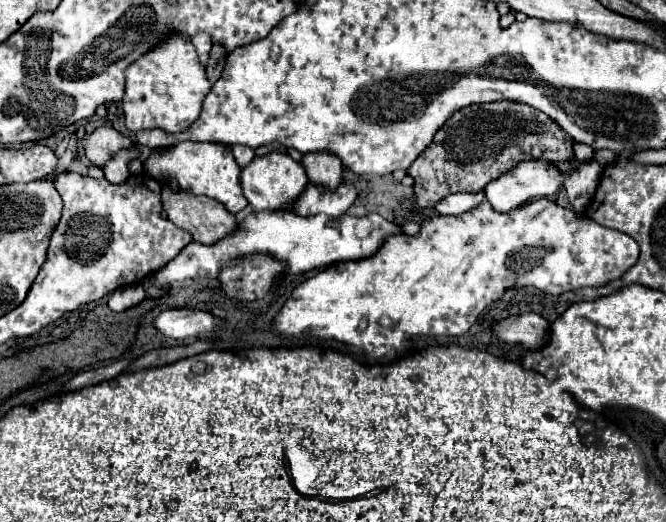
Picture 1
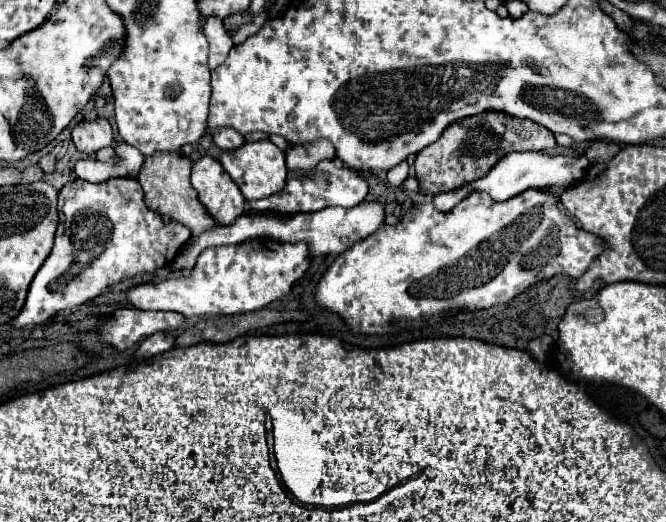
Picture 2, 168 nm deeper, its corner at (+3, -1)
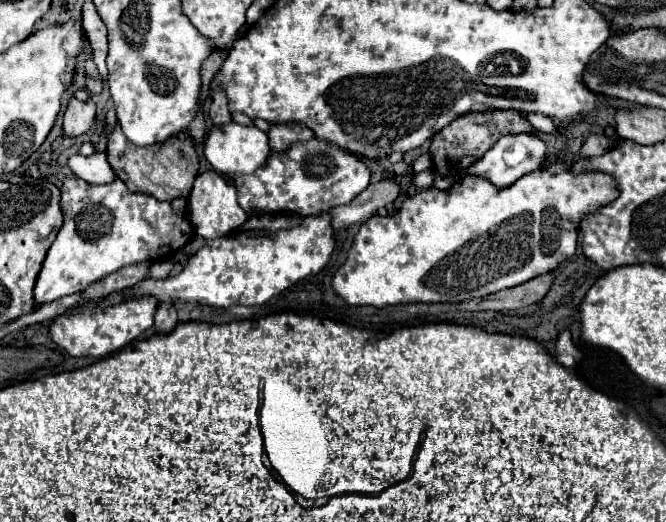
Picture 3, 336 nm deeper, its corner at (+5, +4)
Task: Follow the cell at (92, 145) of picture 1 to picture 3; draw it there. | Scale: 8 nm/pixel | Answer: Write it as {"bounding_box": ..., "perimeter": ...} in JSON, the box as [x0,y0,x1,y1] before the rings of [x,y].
{"bounding_box":[64,98,96,136],"perimeter":[[[72,98],[68,102],[68,110],[64,114],[64,134],[66,136],[80,136],[86,134],[96,120],[96,104],[92,100],[80,102]]]}

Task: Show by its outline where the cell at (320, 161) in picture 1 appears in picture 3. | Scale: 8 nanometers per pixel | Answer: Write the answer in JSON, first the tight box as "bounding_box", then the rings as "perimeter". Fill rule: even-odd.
{"bounding_box":[268,122,316,152],"perimeter":[[[292,122],[288,126],[270,126],[268,138],[270,138],[272,152],[284,152],[296,142],[308,142],[308,140],[316,138],[316,134],[312,130],[308,130],[308,126],[300,126],[296,122]],[[296,128],[302,128],[302,130],[296,130]]]}

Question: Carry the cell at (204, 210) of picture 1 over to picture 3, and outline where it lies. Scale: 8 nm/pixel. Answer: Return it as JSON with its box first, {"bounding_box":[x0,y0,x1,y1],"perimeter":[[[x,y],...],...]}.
{"bounding_box":[108,126,198,202],"perimeter":[[[116,126],[108,140],[108,160],[116,170],[118,178],[124,180],[132,192],[148,194],[162,202],[172,202],[174,198],[188,198],[188,194],[192,192],[194,178],[198,174],[198,154],[192,146],[192,138],[186,132],[168,138],[168,142],[140,148],[132,146],[132,142],[128,142],[128,138],[124,138],[122,130]]]}

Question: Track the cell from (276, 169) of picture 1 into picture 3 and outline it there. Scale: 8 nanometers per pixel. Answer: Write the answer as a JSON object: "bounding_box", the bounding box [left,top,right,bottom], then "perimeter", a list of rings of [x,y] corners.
{"bounding_box":[204,122,270,176],"perimeter":[[[230,122],[220,130],[212,128],[204,140],[204,156],[212,164],[212,168],[220,174],[228,174],[228,176],[254,174],[258,168],[264,168],[268,162],[270,156],[268,134],[258,130],[256,126],[240,126],[236,122]]]}

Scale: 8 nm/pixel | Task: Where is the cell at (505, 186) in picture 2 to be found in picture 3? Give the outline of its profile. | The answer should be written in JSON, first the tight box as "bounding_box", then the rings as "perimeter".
{"bounding_box":[468,134,548,188],"perimeter":[[[516,134],[516,136],[500,138],[500,142],[496,142],[496,146],[492,150],[488,150],[488,154],[484,154],[484,158],[480,158],[480,162],[474,162],[474,166],[468,168],[468,174],[484,178],[484,180],[492,182],[496,188],[508,188],[520,176],[540,170],[544,166],[546,158],[548,158],[546,144],[536,134]]]}

